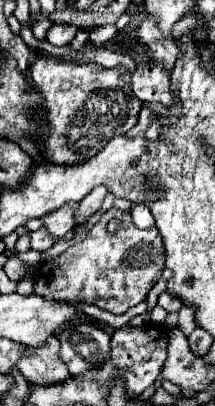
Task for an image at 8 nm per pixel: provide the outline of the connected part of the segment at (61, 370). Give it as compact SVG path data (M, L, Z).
M51 338L47 346L31 348L31 354L23 354L19 360L19 372L29 384L51 386L55 382L65 382L71 378L67 366L59 358L59 340Z

